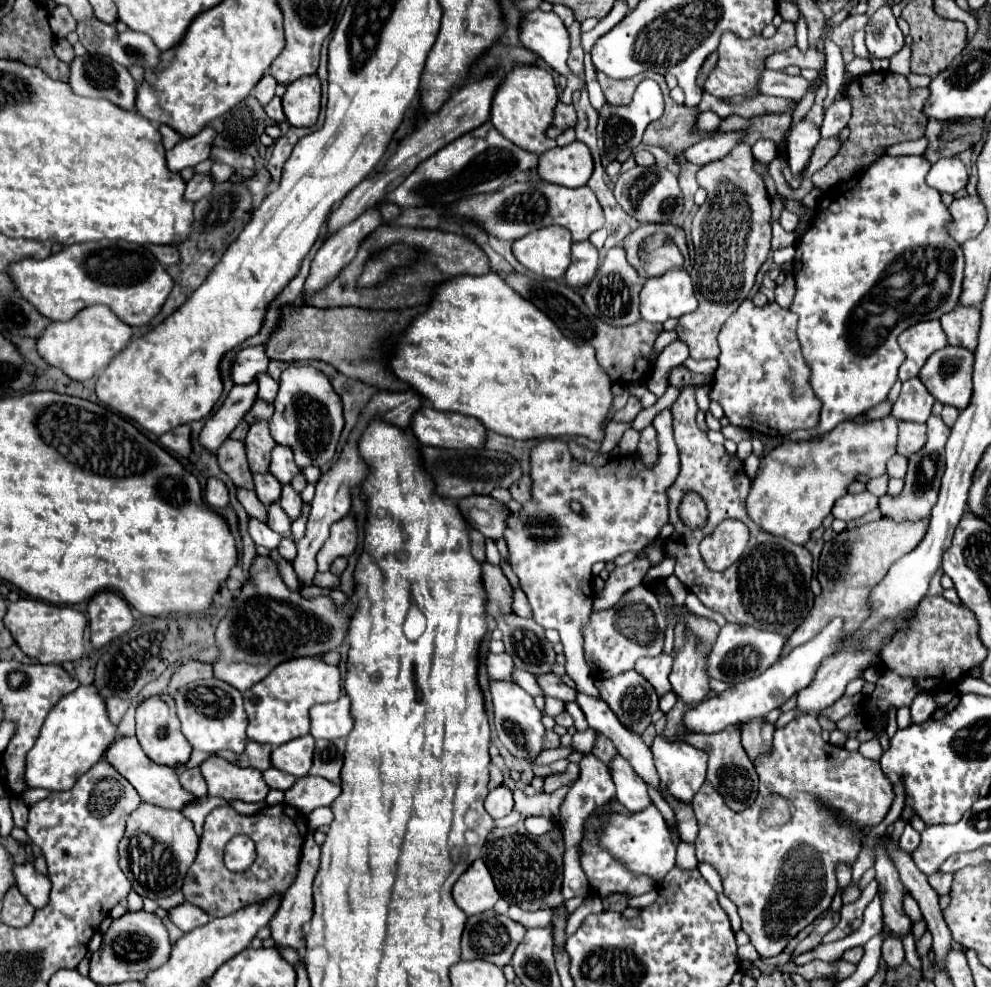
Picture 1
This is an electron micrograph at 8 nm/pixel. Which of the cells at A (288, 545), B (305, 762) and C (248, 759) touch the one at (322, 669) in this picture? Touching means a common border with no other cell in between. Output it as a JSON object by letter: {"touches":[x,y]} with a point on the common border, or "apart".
{"A":"apart","B":{"touches":[291,740]},"C":{"touches":[260,743]}}

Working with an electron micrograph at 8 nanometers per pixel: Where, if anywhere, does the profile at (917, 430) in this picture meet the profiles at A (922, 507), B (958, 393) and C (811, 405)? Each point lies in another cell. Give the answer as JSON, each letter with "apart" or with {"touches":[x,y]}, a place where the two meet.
{"A":{"touches":[923,445]},"B":"apart","C":"apart"}

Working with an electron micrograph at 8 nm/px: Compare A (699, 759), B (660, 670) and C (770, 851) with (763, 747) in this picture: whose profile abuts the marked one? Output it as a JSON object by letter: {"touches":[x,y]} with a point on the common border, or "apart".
{"A":"apart","B":"apart","C":{"touches":[771,749]}}

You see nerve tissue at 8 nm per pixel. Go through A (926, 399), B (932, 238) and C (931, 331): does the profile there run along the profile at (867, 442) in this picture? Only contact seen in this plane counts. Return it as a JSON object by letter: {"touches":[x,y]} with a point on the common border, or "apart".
{"A":{"touches":[896,416]},"B":{"touches":[822,434]},"C":"apart"}

